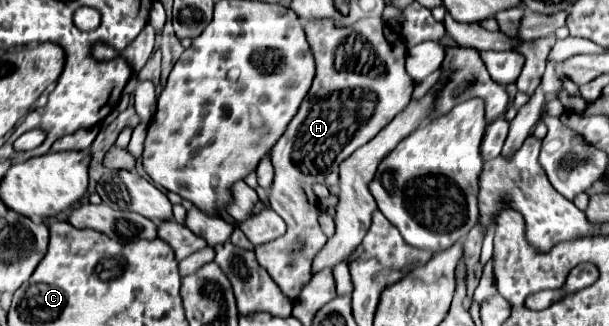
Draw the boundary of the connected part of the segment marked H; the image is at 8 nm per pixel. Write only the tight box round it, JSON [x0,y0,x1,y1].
[254,18,414,300]

